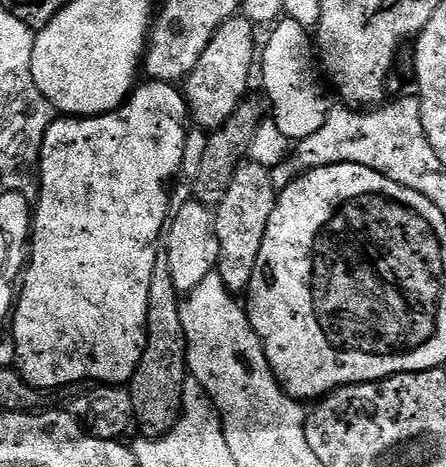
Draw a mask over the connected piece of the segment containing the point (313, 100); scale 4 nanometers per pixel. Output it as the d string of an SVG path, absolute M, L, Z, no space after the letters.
M289 17L281 18L271 31L268 44L265 47L263 44L262 47L264 87L268 90L269 101L272 102L270 119L277 123L288 139L299 141L318 133L330 110L330 102L324 96L320 79L316 76L318 59L314 54L314 39L309 28Z

